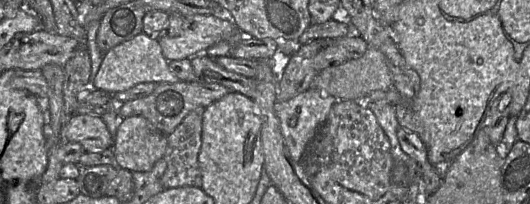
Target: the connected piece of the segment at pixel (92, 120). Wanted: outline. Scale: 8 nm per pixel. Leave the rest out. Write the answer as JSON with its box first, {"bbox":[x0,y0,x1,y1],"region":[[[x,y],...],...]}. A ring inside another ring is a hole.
{"bbox":[60,114,114,152],"region":[[[74,114],[62,126],[60,141],[77,142],[85,151],[94,152],[113,147],[114,137],[100,116]]]}

